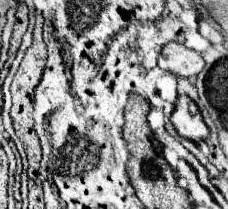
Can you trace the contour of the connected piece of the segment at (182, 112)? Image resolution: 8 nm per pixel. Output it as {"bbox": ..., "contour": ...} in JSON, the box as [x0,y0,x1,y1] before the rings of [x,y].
{"bbox":[172,97,210,143],"contour":[[[188,97],[178,99],[178,105],[172,113],[172,125],[178,129],[178,135],[182,135],[184,139],[190,139],[194,143],[206,141],[210,135],[206,123],[202,121],[198,107]]]}

